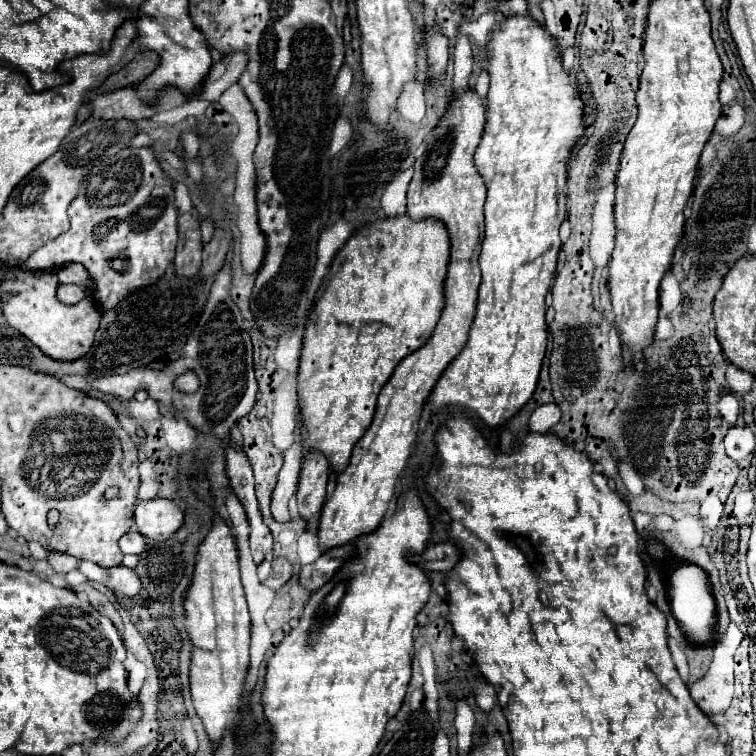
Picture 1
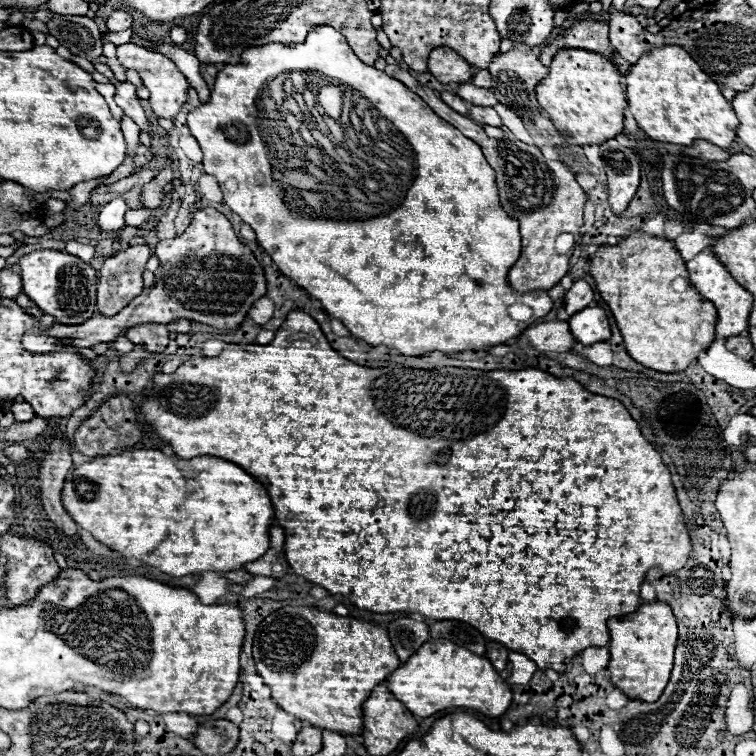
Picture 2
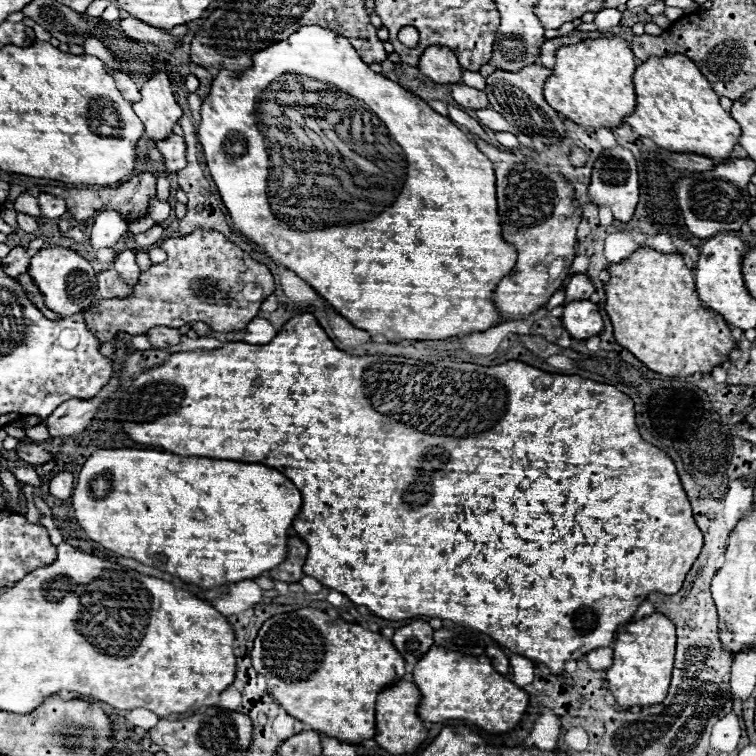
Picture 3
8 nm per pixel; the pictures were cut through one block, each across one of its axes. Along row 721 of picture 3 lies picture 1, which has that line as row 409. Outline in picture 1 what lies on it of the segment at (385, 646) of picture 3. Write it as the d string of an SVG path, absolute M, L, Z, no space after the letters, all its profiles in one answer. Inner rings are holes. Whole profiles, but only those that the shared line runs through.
M400 216L396 220L386 218L364 232L356 232L338 252L324 276L314 304L316 322L306 324L304 330L298 366L298 406L304 430L304 452L316 450L324 454L336 476L346 468L354 444L368 430L376 398L398 362L424 346L432 336L444 308L442 284L450 258L448 254L450 240L442 222L434 218L414 222L408 216Z

